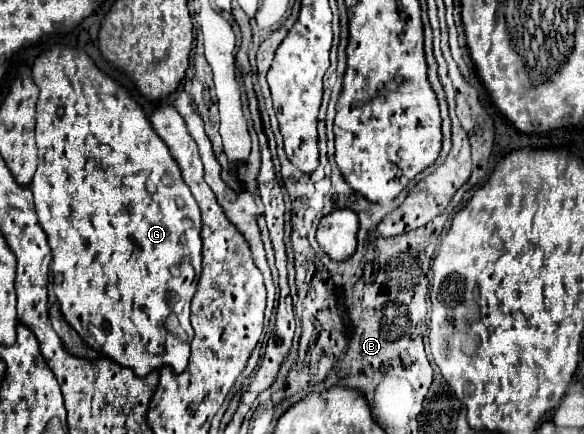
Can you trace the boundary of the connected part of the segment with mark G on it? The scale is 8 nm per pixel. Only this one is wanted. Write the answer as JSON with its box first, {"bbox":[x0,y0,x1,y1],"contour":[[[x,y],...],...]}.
{"bbox":[31,45,201,375],"contour":[[[53,45],[45,53],[41,53],[33,63],[33,81],[39,87],[39,103],[37,103],[37,149],[39,149],[39,165],[37,173],[31,181],[31,191],[35,197],[35,209],[39,215],[39,223],[43,231],[47,233],[51,251],[53,251],[53,289],[57,295],[57,301],[61,305],[61,313],[67,319],[67,323],[83,337],[83,341],[99,351],[101,355],[113,359],[121,367],[133,369],[137,375],[147,375],[153,369],[159,369],[163,365],[173,367],[175,373],[181,373],[187,367],[189,361],[189,345],[193,341],[193,327],[189,323],[189,303],[195,295],[195,283],[199,281],[201,271],[201,211],[197,201],[193,199],[187,183],[181,177],[179,165],[171,159],[171,153],[167,151],[167,145],[159,135],[155,135],[155,129],[151,129],[151,123],[141,109],[141,105],[131,97],[131,93],[119,85],[115,79],[105,75],[93,59],[79,49],[65,47],[65,45]]]}

